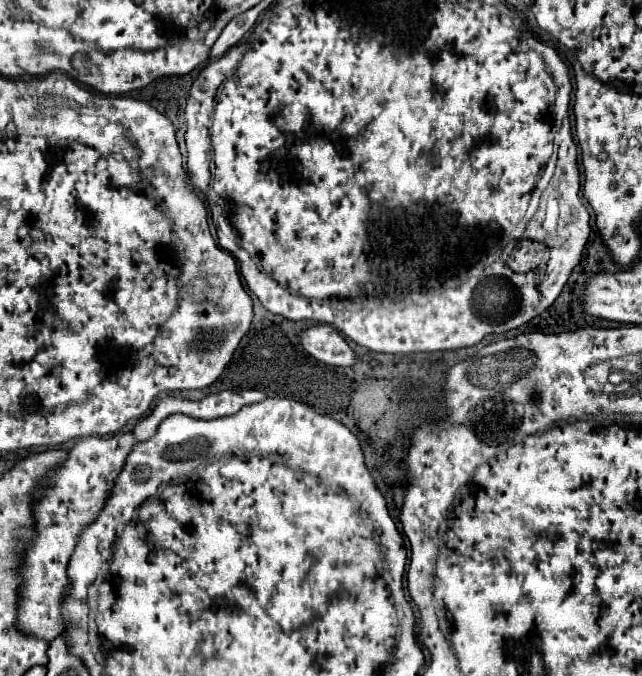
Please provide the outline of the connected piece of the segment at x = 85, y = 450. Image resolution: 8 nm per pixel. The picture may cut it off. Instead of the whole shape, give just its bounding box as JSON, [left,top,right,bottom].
[19,434,137,640]

